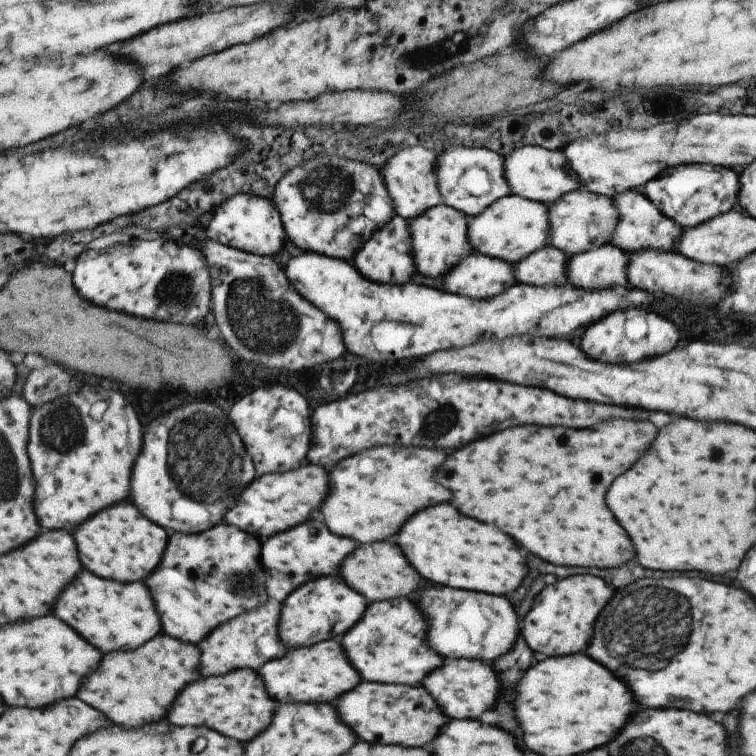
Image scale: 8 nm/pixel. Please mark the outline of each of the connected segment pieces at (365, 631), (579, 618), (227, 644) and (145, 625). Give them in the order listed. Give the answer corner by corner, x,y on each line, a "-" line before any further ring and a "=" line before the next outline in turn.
410,597
373,602
367,606
362,620
340,637
349,661
362,680
416,687
443,663
444,658
429,647
427,634
431,620
414,602
415,598
=
570,576
546,586
534,600
524,624
524,640
540,657
564,656
584,652
594,634
596,616
612,598
614,590
600,577
=
268,599
254,610
243,612
215,628
204,639
204,642
198,644
202,652
200,674
202,676
222,676
222,674
228,674
230,670
240,670
240,668
260,670
268,661
283,657
288,652
288,648
279,637
281,610
281,603
=
88,570
86,574
80,574
78,580
62,592
54,614
68,626
72,626
76,632
80,632
80,636
84,636
104,654
124,648
136,650
162,630
154,600
142,582
120,584
112,580
102,580

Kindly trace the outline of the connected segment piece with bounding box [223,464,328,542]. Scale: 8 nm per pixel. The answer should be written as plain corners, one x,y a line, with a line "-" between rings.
306,464
292,472
262,475
246,488
246,492
241,494
242,498
226,513
223,521
264,542
275,534
306,522
312,516
312,510
318,510
326,494
328,494
328,472
322,466

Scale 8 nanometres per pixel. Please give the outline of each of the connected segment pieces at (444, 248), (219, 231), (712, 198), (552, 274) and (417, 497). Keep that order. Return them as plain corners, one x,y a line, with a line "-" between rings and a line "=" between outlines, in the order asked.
436,205
410,222
413,259
417,271
430,278
446,276
463,258
474,252
468,234
469,216
448,205
=
250,193
231,196
224,204
218,205
206,220
208,224
203,229
210,240
261,257
272,258
288,240
279,210
273,201
=
708,163
683,164
669,168
647,182
644,192
664,216
671,218
683,229
689,229
738,206
738,192
741,189
738,174
737,170
=
548,245
512,266
518,283
535,287
560,286
568,284
569,258
570,256
559,248
=
380,446
380,448
370,448
368,452
360,452
356,456
350,456
348,460
342,460
336,468
330,470
332,492
328,494
328,498
324,500
324,504
320,508
324,518
326,518
328,528
332,528
332,532
336,532
340,536
358,540
358,544
388,540
418,510
452,500
452,492
448,492
444,486
440,486
434,480
434,474
438,472
438,466
444,462
444,458
446,458
444,450

